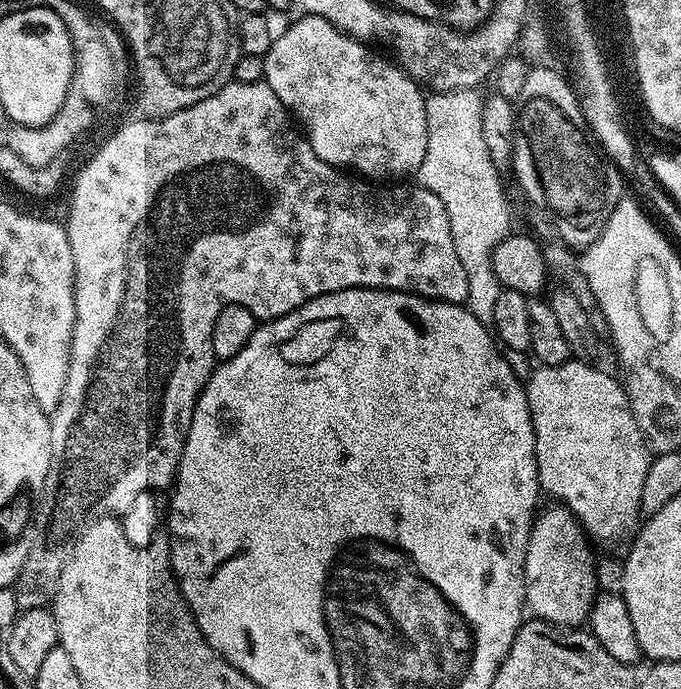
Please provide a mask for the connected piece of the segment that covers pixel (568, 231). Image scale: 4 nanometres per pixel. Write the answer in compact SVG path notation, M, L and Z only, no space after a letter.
M533 67L529 71L516 114L512 172L529 202L544 215L541 217L551 224L569 247L573 250L583 250L596 241L598 234L602 234L610 214L614 214L618 202L625 199L626 180L605 155L604 149L591 132L591 127L584 117L581 101L570 80L569 84L562 73L555 72L552 68Z

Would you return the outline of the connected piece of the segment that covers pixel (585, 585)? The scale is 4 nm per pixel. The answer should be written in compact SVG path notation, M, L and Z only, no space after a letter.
M554 507L556 508L548 508L545 512L543 509L532 522L532 533L528 539L524 563L524 599L535 619L545 620L548 624L562 628L575 628L591 617L592 606L596 603L596 560L592 557L591 546L588 545L589 533L576 516L568 508Z

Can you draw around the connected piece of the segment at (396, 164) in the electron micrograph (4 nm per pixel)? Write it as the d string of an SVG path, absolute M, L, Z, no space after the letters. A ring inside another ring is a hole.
M304 16L300 20L292 20L289 25L281 36L279 33L273 39L270 50L263 57L263 81L270 86L270 90L274 90L274 94L278 94L284 107L298 121L314 154L318 154L322 162L341 170L351 170L364 178L408 178L411 172L412 175L419 173L422 158L426 158L428 141L426 96L421 85L399 64L375 56L367 43L347 36L326 22L326 18Z

